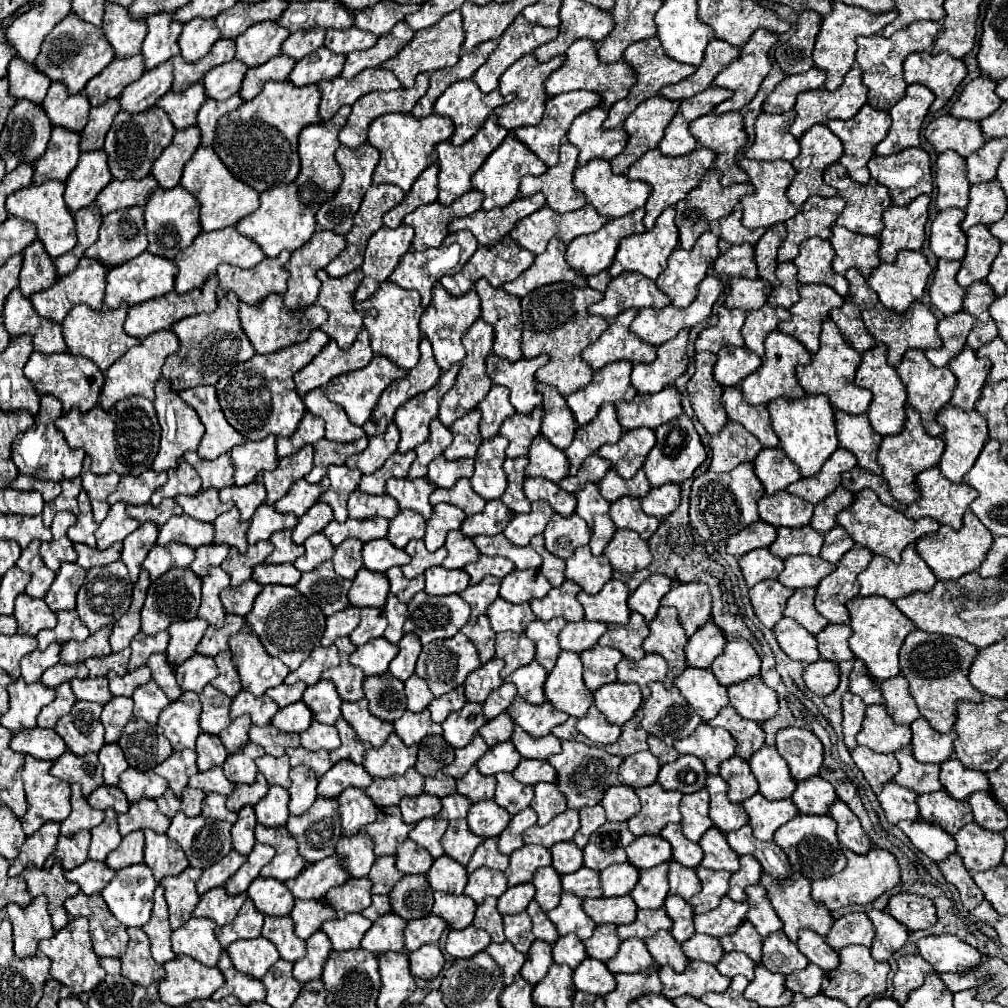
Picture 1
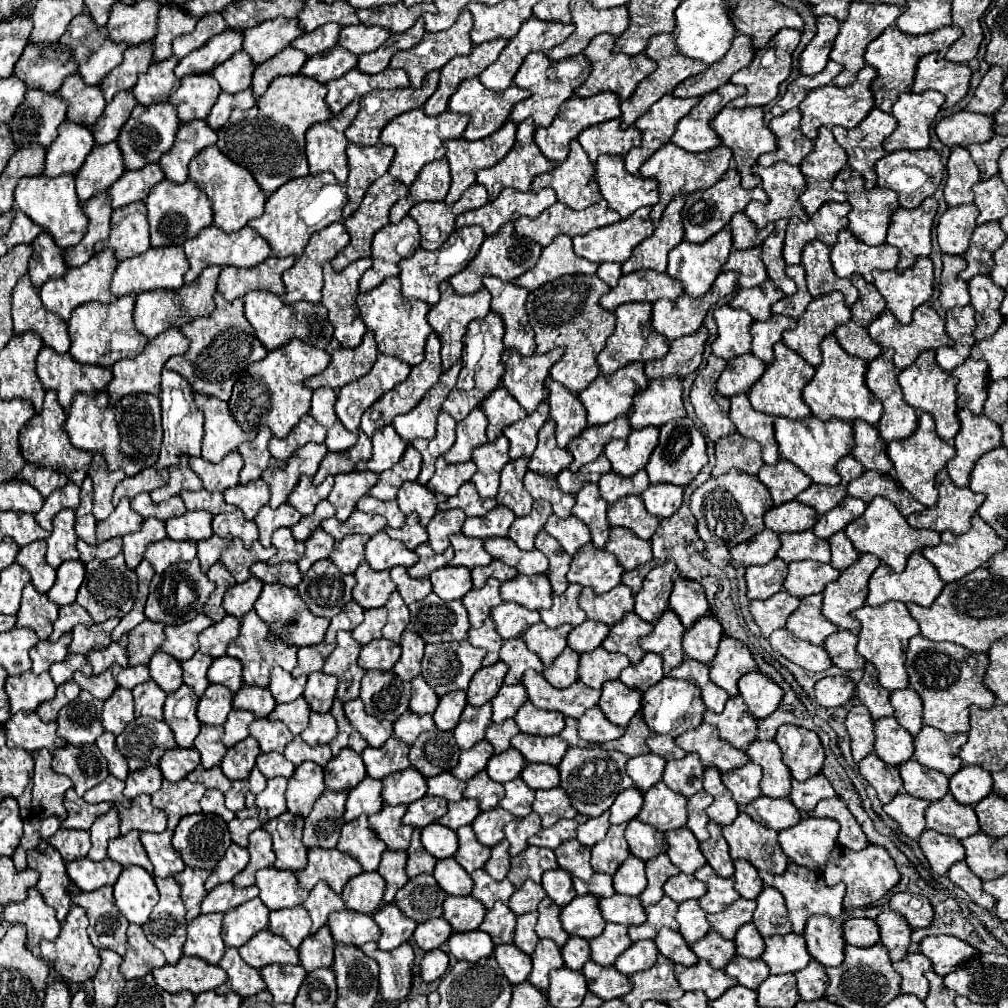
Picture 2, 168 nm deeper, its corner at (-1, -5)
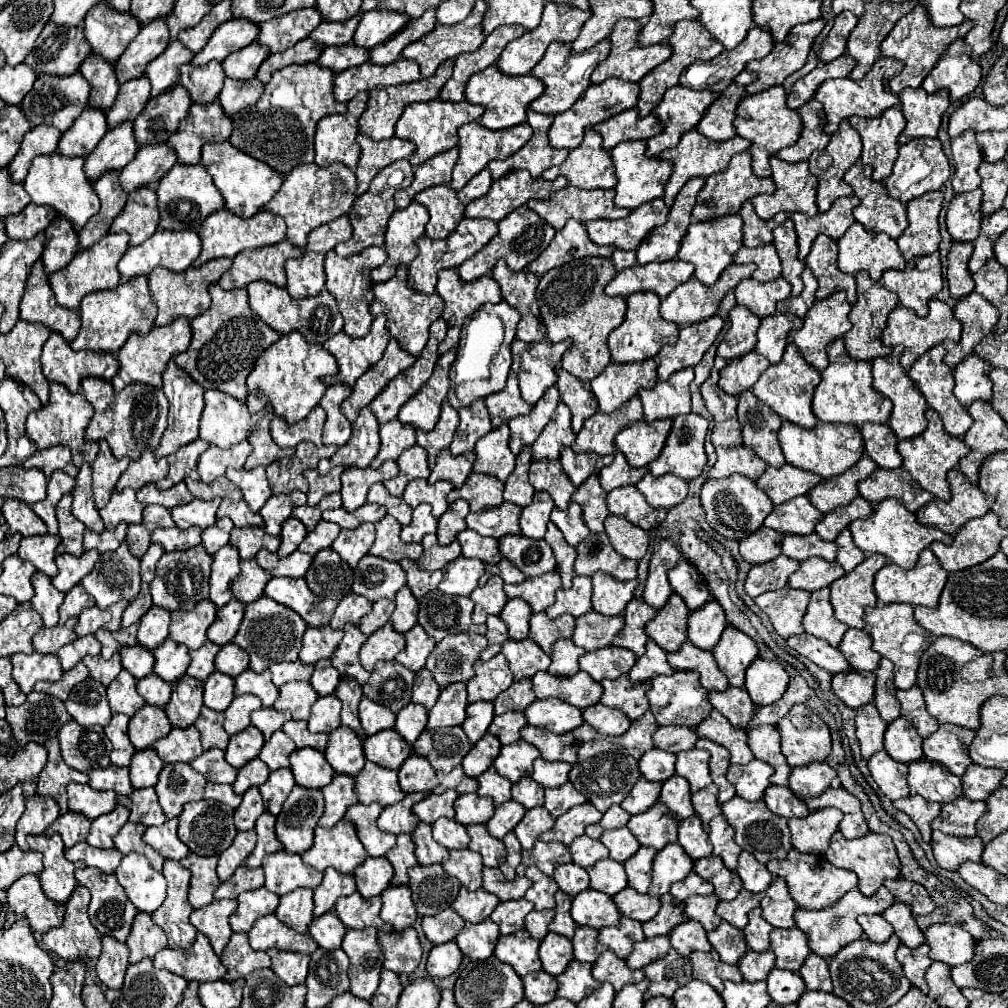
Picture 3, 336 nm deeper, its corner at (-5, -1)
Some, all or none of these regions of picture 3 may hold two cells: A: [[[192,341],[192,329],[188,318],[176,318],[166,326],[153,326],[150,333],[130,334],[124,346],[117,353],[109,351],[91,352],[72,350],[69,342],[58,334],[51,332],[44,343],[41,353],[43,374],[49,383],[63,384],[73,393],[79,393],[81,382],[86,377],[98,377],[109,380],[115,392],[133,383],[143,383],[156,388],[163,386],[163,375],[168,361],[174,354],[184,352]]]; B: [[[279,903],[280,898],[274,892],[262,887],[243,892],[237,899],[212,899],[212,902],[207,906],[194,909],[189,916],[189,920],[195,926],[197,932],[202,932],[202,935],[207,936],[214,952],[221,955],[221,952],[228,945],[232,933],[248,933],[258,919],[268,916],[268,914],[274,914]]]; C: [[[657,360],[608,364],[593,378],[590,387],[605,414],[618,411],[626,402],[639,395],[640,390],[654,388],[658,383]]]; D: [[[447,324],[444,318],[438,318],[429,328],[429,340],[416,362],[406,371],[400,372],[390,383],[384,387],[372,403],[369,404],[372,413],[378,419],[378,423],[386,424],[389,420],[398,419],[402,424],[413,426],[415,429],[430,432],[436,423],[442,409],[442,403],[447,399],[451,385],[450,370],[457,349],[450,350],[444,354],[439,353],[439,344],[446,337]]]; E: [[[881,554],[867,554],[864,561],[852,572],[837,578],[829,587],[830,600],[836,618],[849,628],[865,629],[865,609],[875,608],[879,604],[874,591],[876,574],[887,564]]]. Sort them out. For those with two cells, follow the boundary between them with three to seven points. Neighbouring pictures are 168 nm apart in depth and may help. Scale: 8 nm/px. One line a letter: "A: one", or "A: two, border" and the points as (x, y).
A: two, border (116, 354), (118, 368), (111, 381)
B: two, border (237, 899), (237, 905), (228, 918), (230, 929), (233, 932)
C: one
D: two, border (441, 355), (435, 361), (431, 375), (398, 410), (397, 418)
E: one

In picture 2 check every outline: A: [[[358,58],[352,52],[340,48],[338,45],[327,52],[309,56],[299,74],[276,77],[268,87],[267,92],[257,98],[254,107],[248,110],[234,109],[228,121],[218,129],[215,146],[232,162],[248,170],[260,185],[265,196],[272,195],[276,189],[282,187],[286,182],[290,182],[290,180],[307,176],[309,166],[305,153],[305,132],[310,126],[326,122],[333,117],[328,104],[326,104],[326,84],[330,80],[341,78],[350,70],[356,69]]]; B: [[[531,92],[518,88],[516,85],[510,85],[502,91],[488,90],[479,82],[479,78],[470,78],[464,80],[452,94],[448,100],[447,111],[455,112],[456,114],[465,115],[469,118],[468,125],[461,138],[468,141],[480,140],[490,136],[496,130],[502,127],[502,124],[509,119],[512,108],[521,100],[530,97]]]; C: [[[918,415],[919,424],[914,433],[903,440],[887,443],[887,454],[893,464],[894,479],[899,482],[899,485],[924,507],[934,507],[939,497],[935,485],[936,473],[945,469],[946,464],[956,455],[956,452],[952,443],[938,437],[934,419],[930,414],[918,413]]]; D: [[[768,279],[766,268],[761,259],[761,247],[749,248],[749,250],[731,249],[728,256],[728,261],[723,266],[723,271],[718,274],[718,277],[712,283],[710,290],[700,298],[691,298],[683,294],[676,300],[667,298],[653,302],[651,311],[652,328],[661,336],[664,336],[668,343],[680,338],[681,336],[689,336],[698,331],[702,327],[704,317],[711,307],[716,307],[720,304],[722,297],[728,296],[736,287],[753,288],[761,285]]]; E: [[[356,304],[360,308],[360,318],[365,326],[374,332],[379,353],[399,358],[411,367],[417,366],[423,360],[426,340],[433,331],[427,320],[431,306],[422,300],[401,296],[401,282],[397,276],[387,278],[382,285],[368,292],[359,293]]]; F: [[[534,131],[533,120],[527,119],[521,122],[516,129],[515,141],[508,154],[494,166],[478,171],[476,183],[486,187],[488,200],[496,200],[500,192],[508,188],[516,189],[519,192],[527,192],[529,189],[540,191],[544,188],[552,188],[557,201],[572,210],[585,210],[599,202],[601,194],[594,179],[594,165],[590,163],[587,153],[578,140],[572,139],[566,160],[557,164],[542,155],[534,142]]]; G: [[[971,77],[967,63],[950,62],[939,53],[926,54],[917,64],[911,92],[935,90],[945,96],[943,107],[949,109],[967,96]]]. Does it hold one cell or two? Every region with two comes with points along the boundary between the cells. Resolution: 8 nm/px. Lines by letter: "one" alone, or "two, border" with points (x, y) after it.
A: two, border (299, 74), (301, 73), (316, 79), (325, 85)
B: one
C: one
D: two, border (722, 271), (734, 271), (737, 274), (736, 283), (738, 285)
E: one
F: two, border (558, 164), (549, 171), (539, 173), (531, 181), (531, 188)
G: one

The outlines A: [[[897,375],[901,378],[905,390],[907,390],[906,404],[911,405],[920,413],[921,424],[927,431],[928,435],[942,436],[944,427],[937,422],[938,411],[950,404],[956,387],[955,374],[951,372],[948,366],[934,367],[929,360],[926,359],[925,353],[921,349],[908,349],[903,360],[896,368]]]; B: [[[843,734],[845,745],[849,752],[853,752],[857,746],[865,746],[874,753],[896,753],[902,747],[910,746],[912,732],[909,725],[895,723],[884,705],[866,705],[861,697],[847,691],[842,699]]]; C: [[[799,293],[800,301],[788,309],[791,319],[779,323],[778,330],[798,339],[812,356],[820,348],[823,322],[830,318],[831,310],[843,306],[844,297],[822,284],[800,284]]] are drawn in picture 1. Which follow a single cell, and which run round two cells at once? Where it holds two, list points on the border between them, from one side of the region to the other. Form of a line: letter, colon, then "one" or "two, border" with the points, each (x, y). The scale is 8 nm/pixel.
A: one
B: two, border (868, 706), (865, 709), (865, 716), (860, 730), (855, 737), (858, 745)
C: one

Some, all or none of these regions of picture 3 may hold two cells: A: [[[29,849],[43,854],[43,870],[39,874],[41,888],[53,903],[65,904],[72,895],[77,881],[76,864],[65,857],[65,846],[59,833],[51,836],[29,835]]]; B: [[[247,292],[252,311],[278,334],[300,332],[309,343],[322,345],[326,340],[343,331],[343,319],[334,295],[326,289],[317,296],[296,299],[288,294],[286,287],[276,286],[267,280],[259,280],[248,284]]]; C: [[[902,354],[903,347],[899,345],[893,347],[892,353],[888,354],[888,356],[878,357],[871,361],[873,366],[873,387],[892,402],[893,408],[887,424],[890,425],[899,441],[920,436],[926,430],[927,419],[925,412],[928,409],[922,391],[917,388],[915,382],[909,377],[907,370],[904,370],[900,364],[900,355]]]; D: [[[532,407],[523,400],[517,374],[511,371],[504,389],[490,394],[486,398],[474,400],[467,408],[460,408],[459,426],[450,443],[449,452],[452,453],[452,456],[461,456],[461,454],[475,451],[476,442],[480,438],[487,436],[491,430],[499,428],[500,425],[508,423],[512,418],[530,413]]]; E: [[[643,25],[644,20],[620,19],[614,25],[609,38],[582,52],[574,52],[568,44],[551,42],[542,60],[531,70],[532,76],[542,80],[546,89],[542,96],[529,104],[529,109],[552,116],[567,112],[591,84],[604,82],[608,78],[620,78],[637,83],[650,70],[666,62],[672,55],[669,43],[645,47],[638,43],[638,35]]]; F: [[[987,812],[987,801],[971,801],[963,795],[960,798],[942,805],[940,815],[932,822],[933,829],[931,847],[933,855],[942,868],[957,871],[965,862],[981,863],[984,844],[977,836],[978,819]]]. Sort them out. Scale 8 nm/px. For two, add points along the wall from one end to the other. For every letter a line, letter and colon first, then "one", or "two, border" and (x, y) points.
A: one
B: one
C: one
D: two, border (483, 398), (488, 413), (493, 428)
E: two, border (609, 38), (609, 51), (607, 56), (591, 72), (591, 83)
F: two, border (933, 830), (938, 829), (949, 835), (956, 836), (976, 835)

